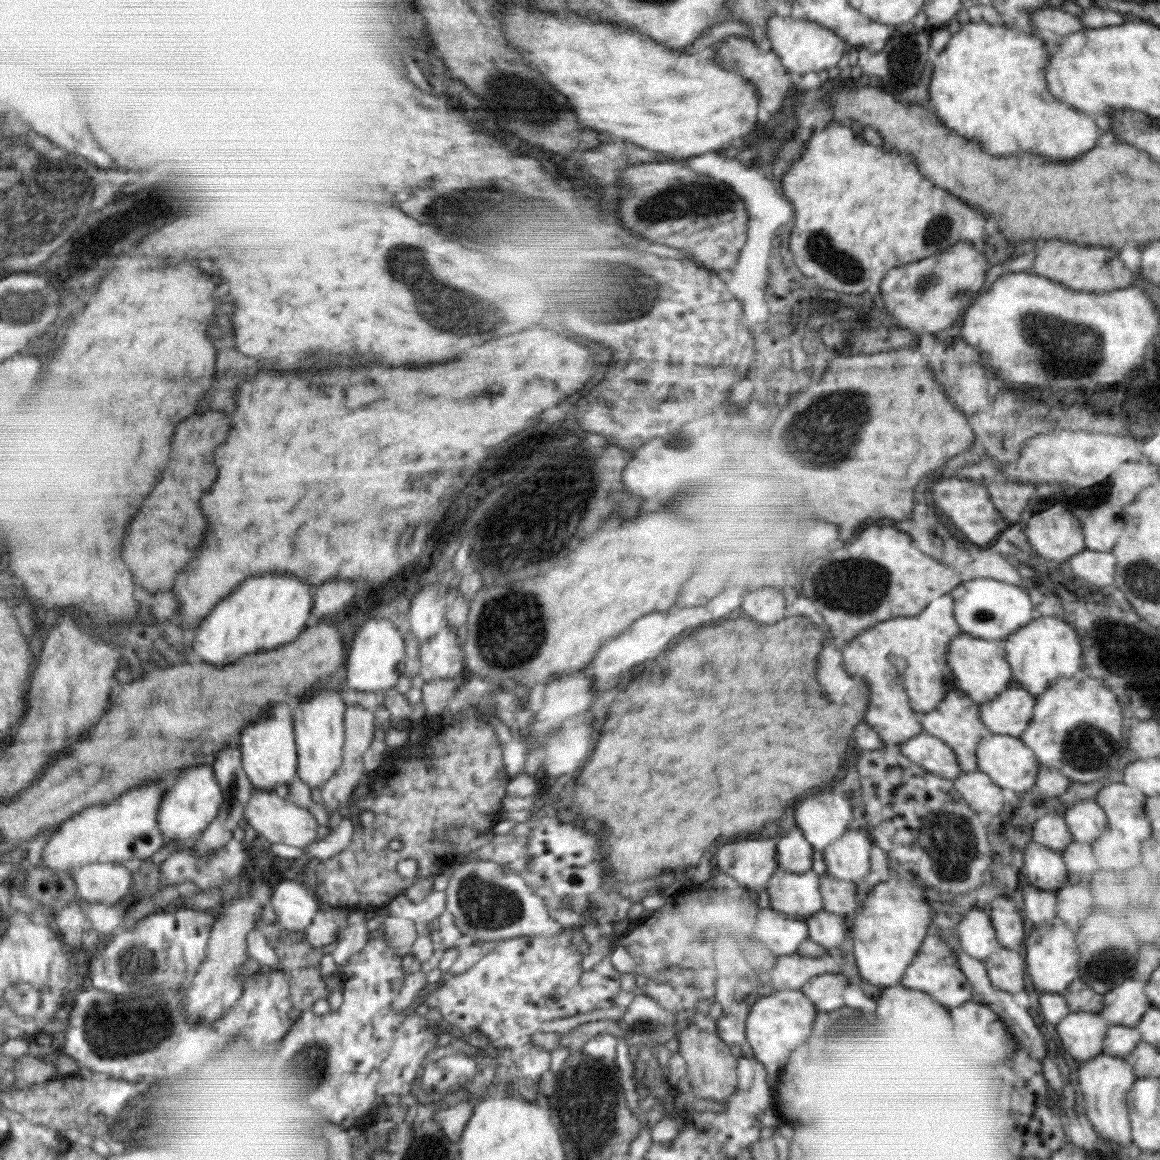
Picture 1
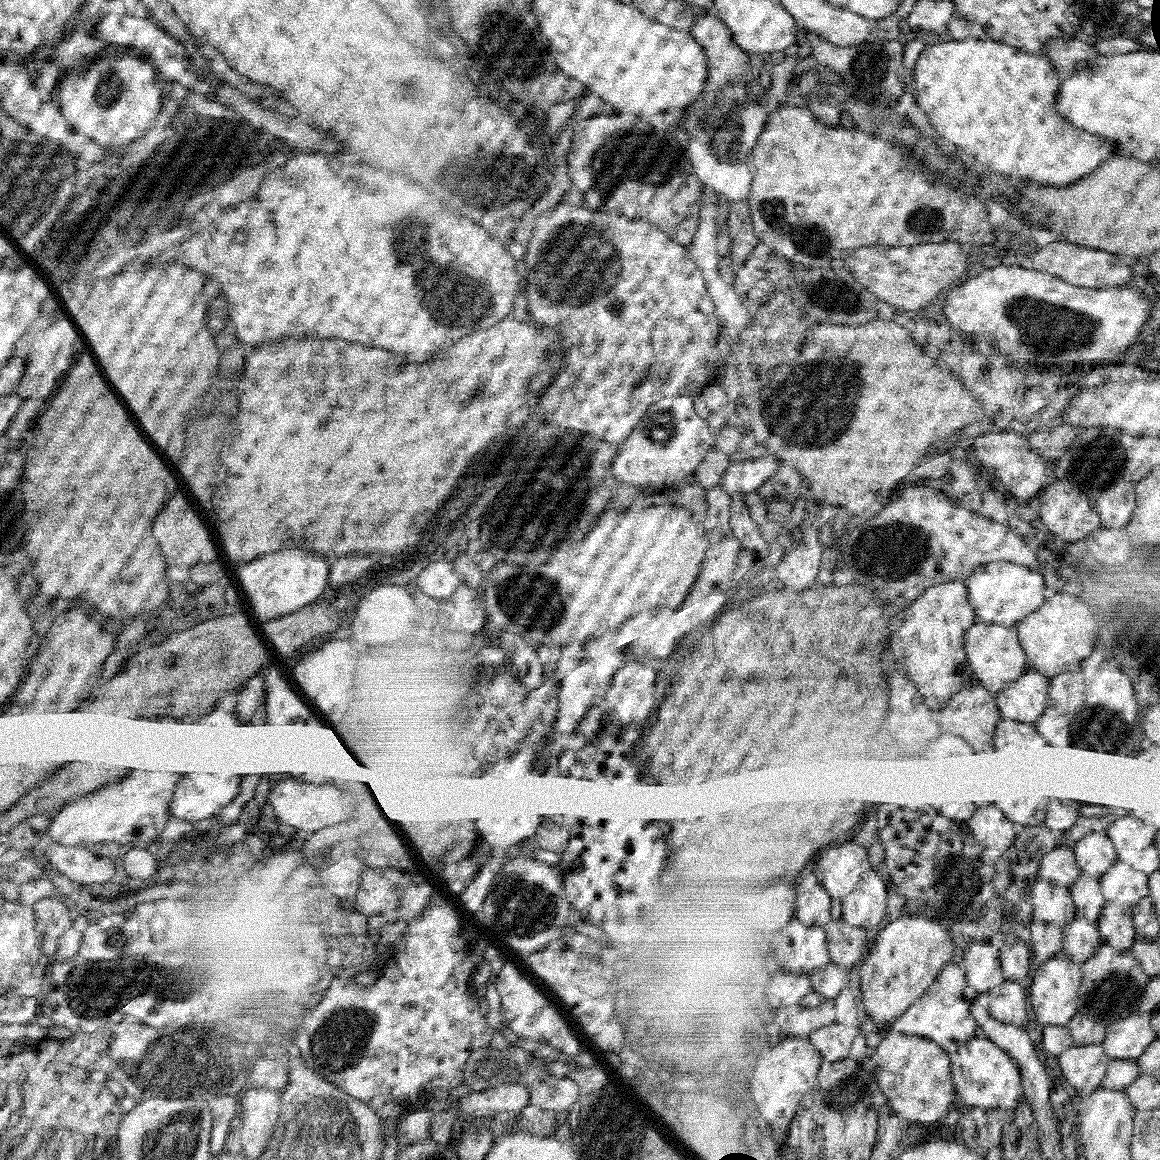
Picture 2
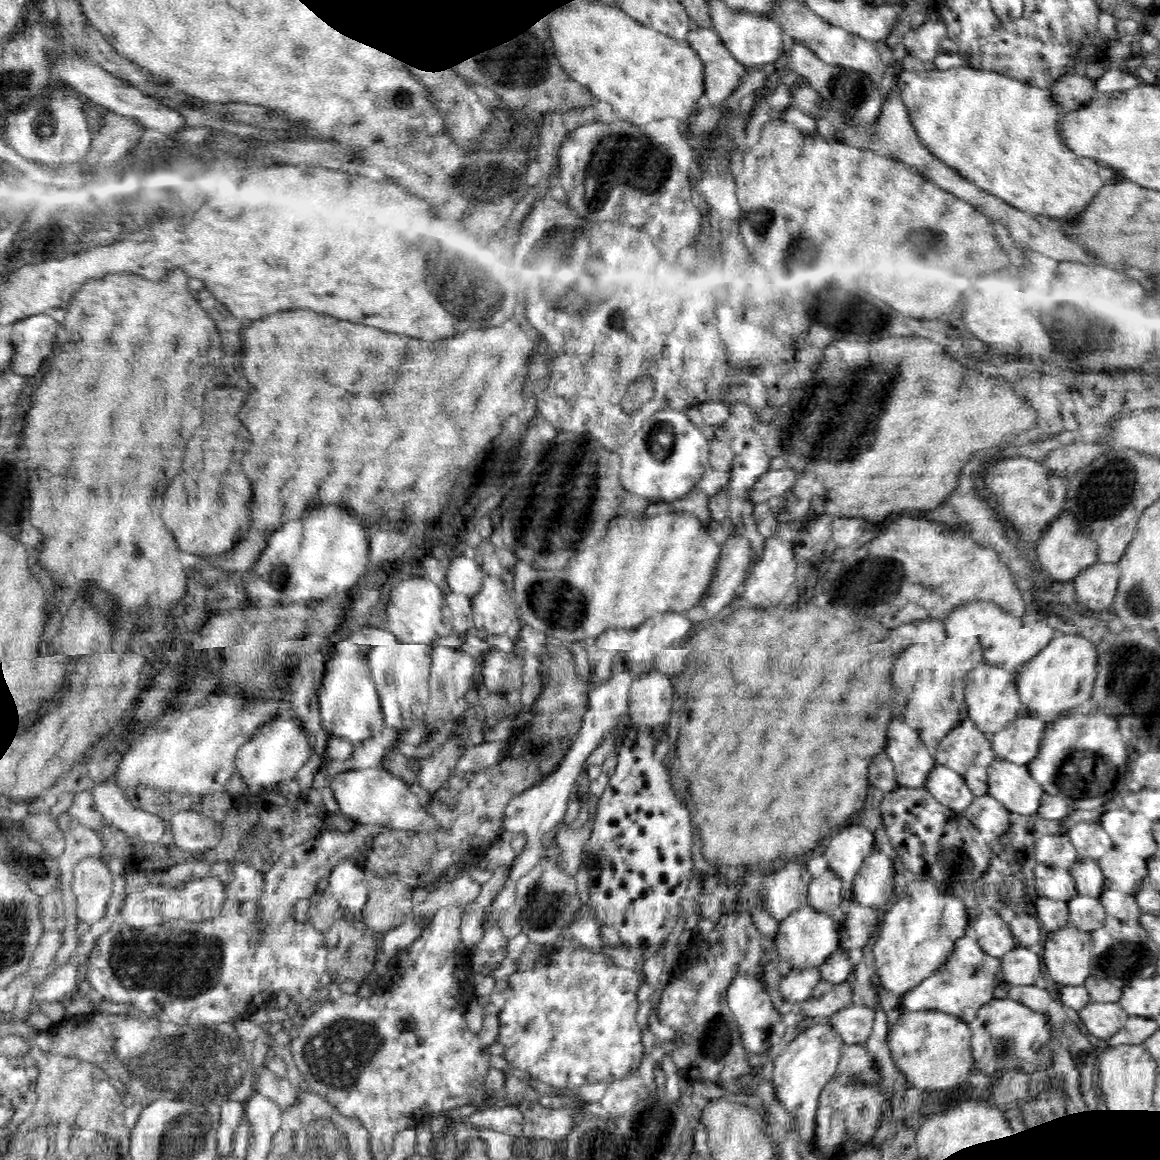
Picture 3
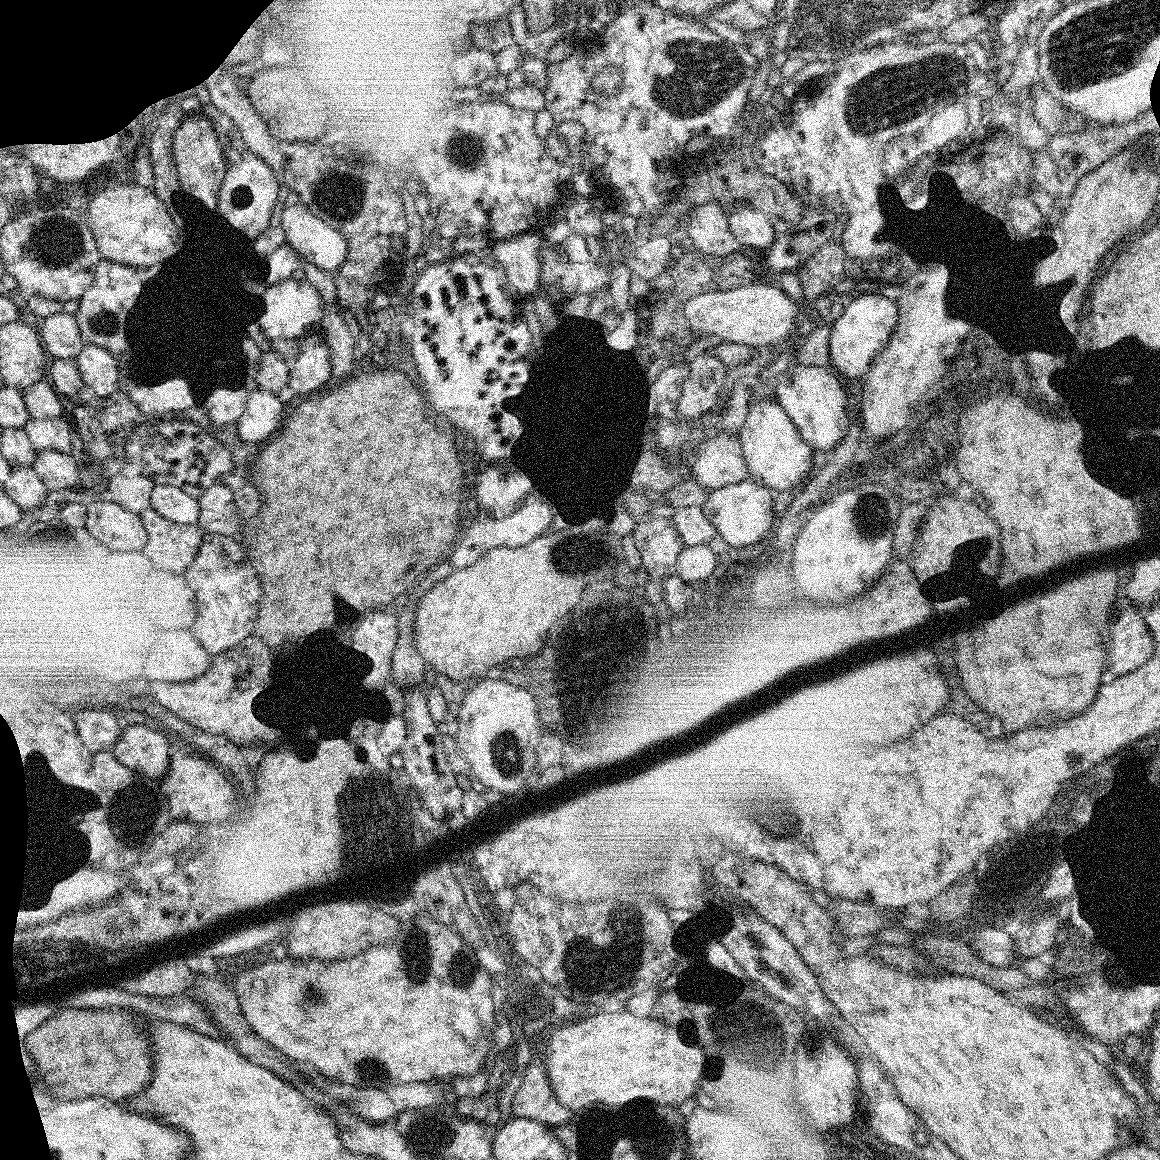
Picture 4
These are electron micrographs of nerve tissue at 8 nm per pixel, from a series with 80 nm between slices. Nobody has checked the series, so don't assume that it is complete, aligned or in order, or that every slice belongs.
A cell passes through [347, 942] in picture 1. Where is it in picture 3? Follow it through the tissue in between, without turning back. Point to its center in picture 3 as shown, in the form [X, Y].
[464, 892]

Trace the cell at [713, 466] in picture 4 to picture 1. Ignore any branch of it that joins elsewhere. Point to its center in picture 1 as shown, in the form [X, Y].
[359, 725]

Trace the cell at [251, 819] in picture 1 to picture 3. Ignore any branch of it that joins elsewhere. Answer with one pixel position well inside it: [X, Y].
[375, 797]

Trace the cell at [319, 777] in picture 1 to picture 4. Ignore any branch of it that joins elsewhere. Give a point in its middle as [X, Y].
[772, 451]

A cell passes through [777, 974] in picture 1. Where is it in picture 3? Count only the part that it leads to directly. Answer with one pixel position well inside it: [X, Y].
[840, 998]

